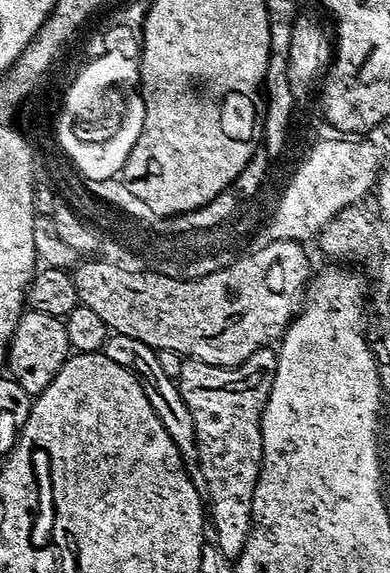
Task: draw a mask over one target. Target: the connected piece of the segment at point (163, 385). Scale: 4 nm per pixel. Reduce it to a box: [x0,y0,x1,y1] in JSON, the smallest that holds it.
[103,333,206,490]

